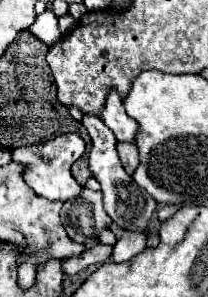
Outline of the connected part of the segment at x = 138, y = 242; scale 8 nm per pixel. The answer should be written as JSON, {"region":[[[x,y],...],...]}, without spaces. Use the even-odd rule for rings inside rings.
{"region":[[[126,230],[124,236],[114,244],[112,260],[114,262],[126,262],[126,260],[134,258],[136,254],[140,254],[144,248],[146,248],[146,234],[144,232]]]}

